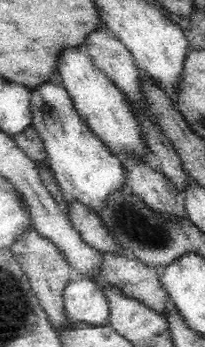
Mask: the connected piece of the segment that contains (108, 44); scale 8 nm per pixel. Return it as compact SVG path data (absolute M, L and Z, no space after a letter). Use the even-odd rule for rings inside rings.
M98 27L83 41L94 65L108 76L120 91L144 109L142 92L138 88L141 70L135 65L132 52L108 29Z

